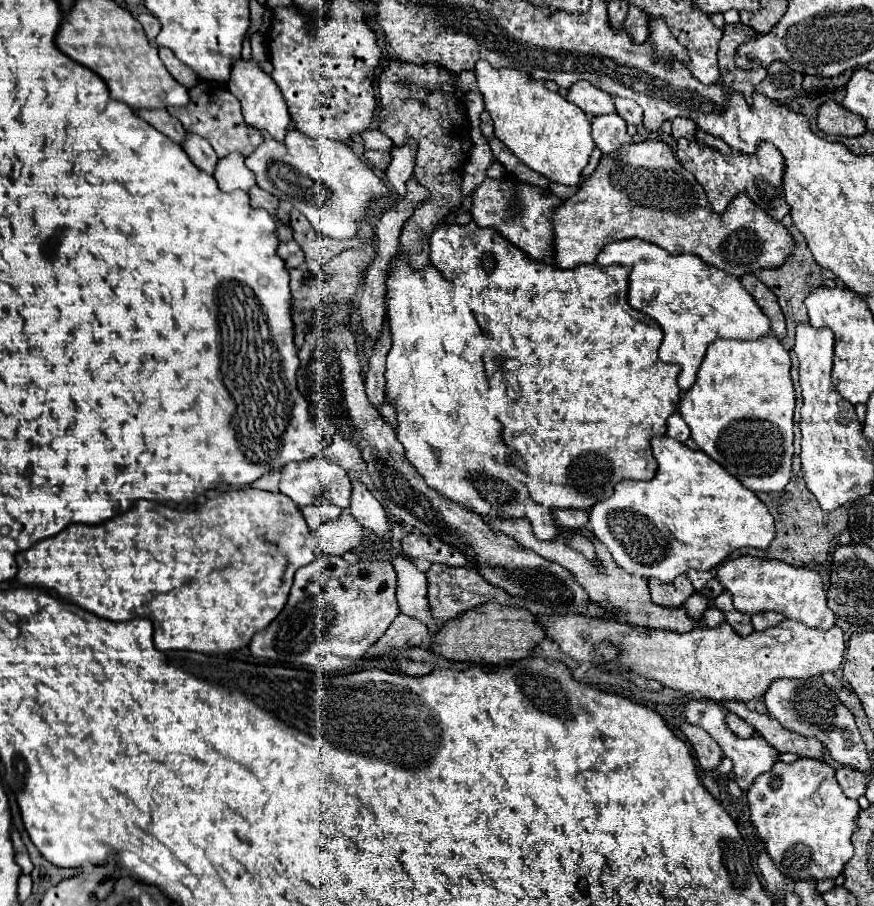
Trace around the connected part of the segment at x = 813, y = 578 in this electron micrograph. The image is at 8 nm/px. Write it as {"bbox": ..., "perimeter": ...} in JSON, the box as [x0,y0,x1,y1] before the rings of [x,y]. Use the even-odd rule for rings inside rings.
{"bbox":[717,555,835,629],"perimeter":[[[741,555],[733,561],[725,561],[717,567],[717,579],[733,595],[737,611],[755,615],[759,611],[777,611],[787,619],[805,623],[807,627],[831,629],[835,625],[835,613],[827,607],[827,597],[821,577],[805,567],[791,567],[785,561],[761,559],[753,555]]]}

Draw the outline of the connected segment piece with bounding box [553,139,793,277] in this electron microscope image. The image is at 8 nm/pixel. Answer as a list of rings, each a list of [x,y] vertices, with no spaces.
[[[653,139],[633,143],[629,147],[625,145],[613,155],[601,157],[599,167],[591,177],[587,177],[581,189],[573,197],[569,197],[561,207],[555,209],[553,231],[555,231],[555,265],[559,269],[573,269],[581,263],[593,263],[599,251],[607,243],[629,237],[655,243],[673,255],[675,253],[699,255],[705,263],[723,269],[735,277],[743,277],[759,269],[779,267],[793,253],[793,237],[789,235],[789,229],[783,223],[773,221],[773,217],[769,217],[765,211],[761,211],[761,207],[749,201],[747,195],[735,197],[729,203],[725,215],[717,215],[711,209],[703,187],[679,163],[675,151],[667,143]]]

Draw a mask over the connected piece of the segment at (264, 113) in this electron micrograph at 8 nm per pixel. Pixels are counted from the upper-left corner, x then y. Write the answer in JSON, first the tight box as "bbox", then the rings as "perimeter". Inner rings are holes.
{"bbox":[227,57,291,141],"perimeter":[[[243,57],[233,59],[233,63],[231,63],[231,79],[229,79],[227,87],[241,101],[245,123],[253,125],[255,129],[269,131],[271,137],[277,139],[277,141],[285,139],[285,131],[287,131],[287,127],[291,123],[291,115],[289,115],[287,105],[283,101],[281,89],[275,85],[273,77],[261,69],[257,59],[253,59],[253,57],[251,59],[243,59]]]}

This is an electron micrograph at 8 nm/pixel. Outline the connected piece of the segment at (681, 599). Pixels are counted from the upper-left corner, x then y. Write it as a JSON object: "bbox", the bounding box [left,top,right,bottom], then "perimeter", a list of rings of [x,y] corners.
{"bbox":[649,575,695,607],"perimeter":[[[679,575],[673,583],[661,583],[659,579],[649,579],[649,591],[653,603],[663,607],[681,607],[695,589],[687,575]]]}

